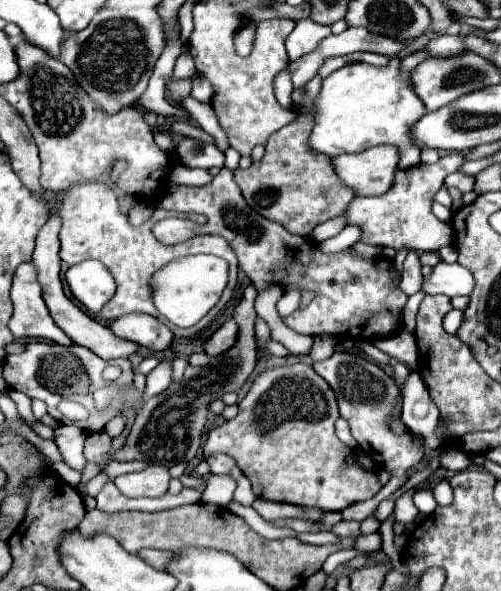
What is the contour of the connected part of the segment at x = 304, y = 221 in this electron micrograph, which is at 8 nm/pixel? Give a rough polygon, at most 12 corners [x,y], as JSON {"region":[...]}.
{"region":[[321,79],[299,117],[235,181],[251,209],[303,237],[355,197],[311,151]]}

